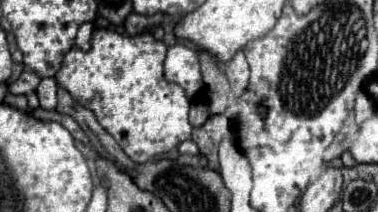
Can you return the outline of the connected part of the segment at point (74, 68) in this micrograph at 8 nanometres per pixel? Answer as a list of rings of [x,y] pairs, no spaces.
[[[95,29],[91,49],[81,51],[79,47],[71,47],[71,51],[67,51],[67,55],[63,57],[61,69],[55,75],[57,87],[67,89],[75,101],[91,109],[101,127],[115,137],[115,141],[121,145],[127,157],[133,159],[135,163],[147,163],[153,157],[171,151],[181,141],[191,137],[191,123],[189,123],[191,103],[185,97],[185,91],[177,83],[167,81],[163,75],[165,51],[167,51],[165,43],[149,33],[123,37],[119,33],[109,33],[107,29]]]

